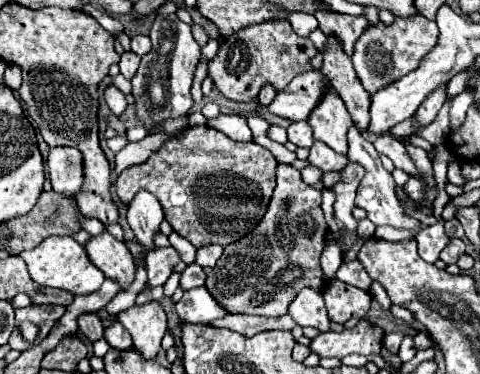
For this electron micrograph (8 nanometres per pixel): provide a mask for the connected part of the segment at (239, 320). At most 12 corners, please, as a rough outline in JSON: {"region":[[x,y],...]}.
{"region":[[227,314],[211,326],[223,326],[241,336],[263,330],[293,330],[295,322],[279,318]]}

